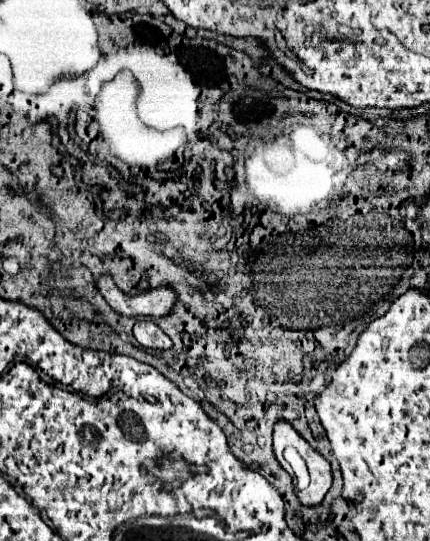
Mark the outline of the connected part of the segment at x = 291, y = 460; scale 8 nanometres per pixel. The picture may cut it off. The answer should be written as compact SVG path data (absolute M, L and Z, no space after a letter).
M280 419L274 425L274 453L278 463L292 475L294 479L294 493L298 495L300 503L304 505L320 505L324 495L328 493L330 485L332 485L332 471L330 471L330 463L318 453L314 451L308 441L294 431L294 427L290 423L286 423L284 419Z

